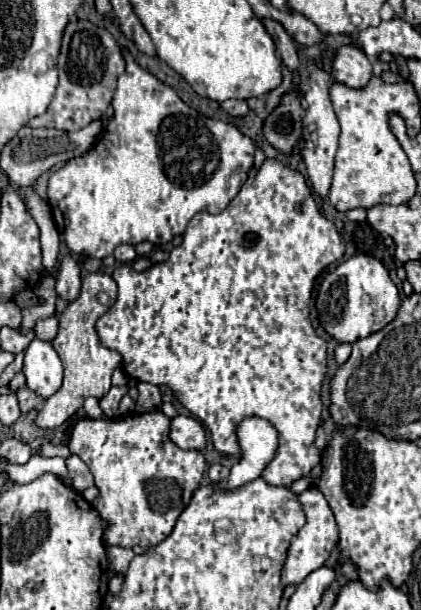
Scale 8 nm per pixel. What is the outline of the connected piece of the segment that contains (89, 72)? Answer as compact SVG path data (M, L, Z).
M74 21L68 23L64 29L62 49L58 55L58 89L48 105L46 113L34 117L28 125L30 127L56 127L64 131L78 131L92 121L98 121L104 111L108 109L116 81L124 73L124 57L120 47L116 47L114 37L100 25L92 25L90 21Z

